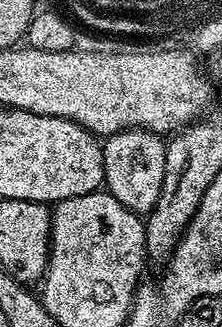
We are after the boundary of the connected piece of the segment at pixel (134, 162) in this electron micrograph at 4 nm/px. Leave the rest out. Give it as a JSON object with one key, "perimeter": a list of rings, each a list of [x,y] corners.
{"perimeter":[[[126,129],[112,133],[102,142],[104,159],[103,185],[106,192],[134,213],[146,215],[154,209],[165,179],[167,141],[148,129]]]}

